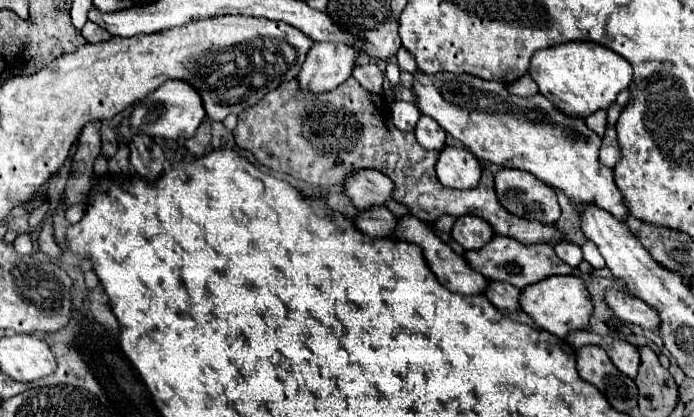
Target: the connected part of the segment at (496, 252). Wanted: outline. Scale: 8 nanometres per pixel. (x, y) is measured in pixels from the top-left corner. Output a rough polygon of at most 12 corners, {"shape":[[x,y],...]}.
{"shape":[[495,234],[463,258],[487,280],[517,286],[569,274],[551,244]]}

